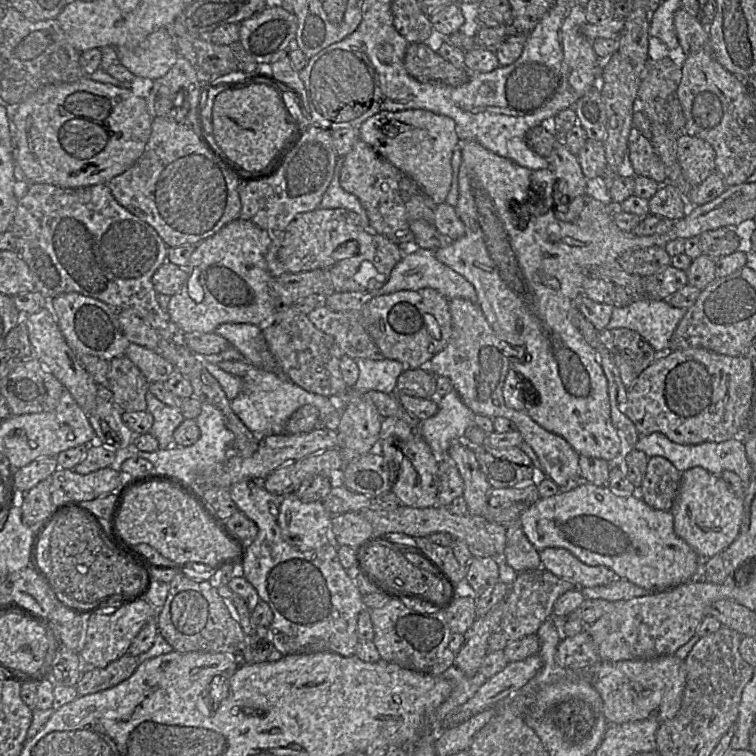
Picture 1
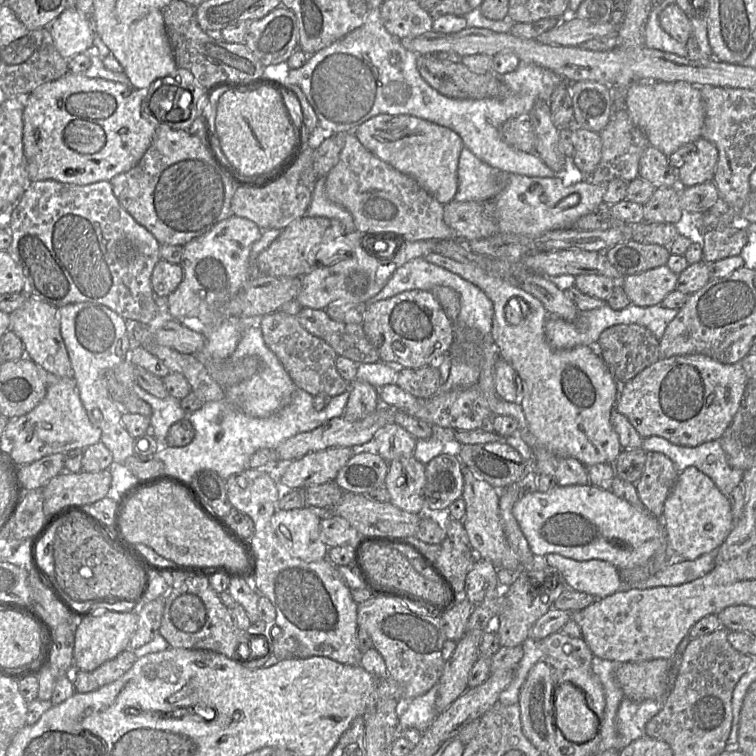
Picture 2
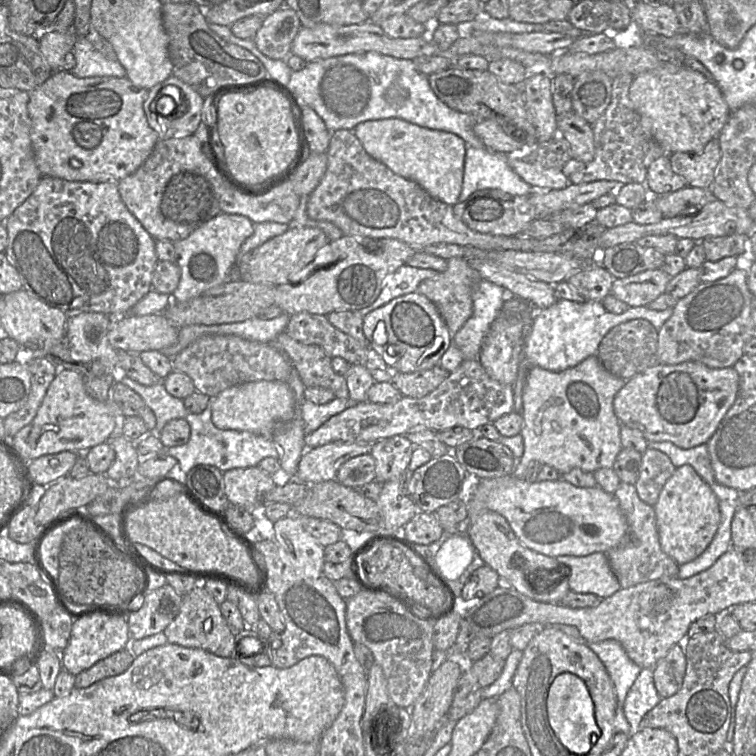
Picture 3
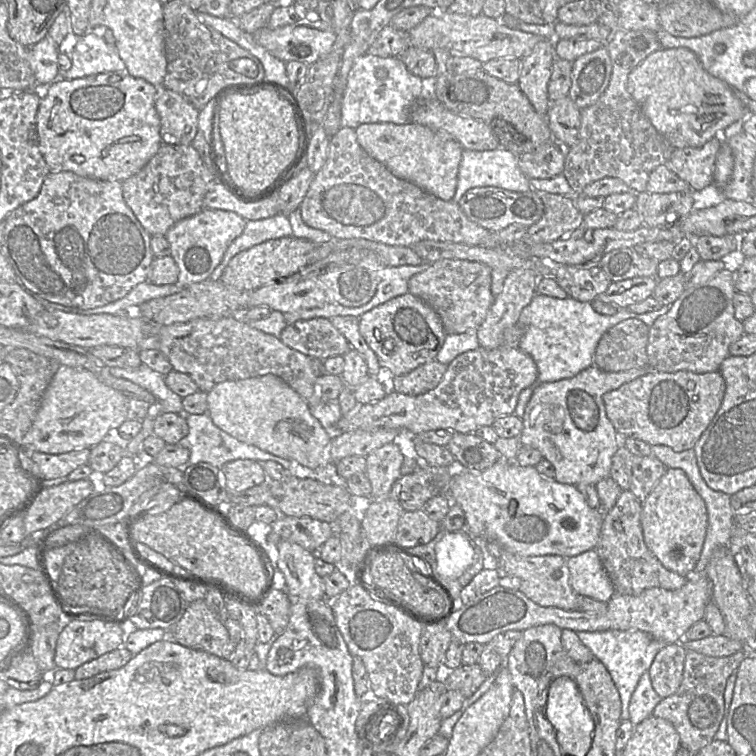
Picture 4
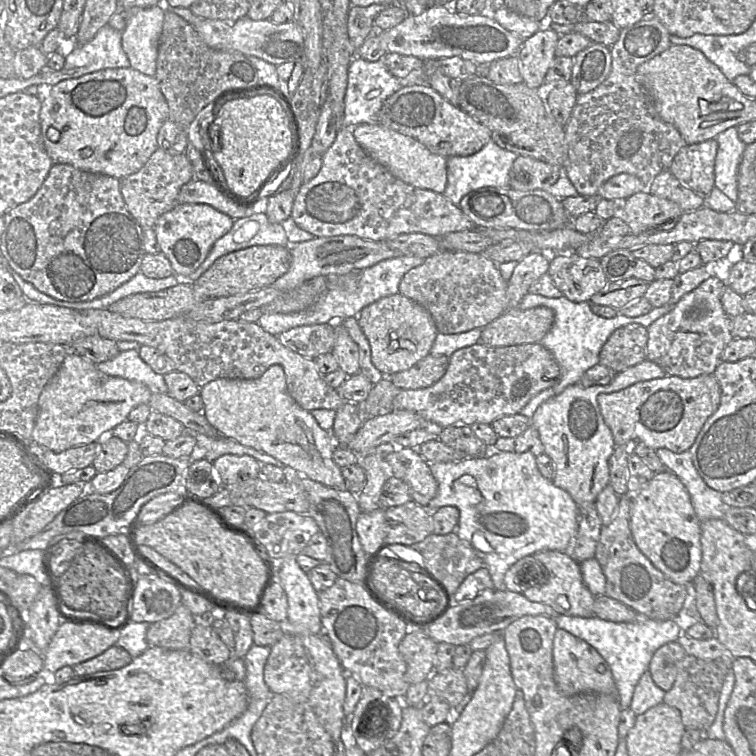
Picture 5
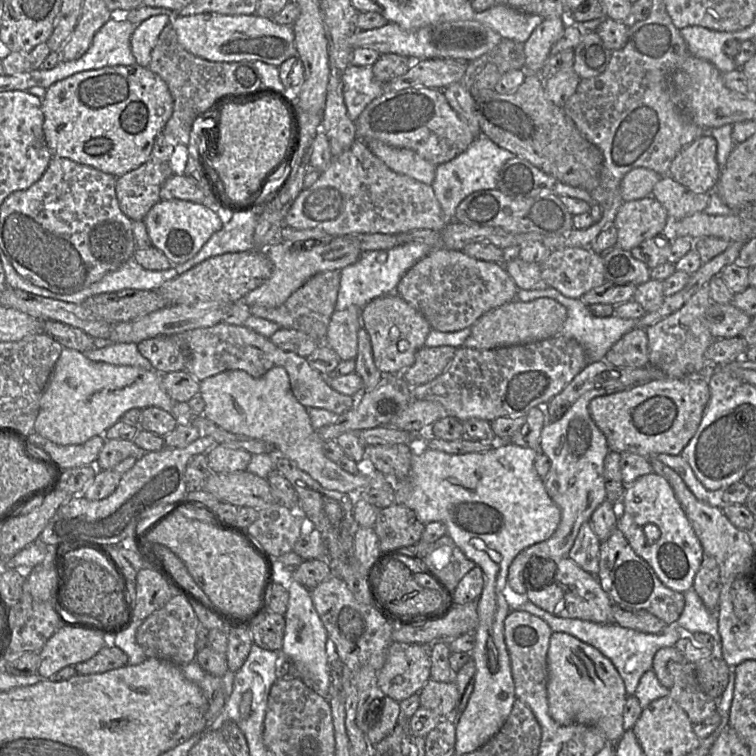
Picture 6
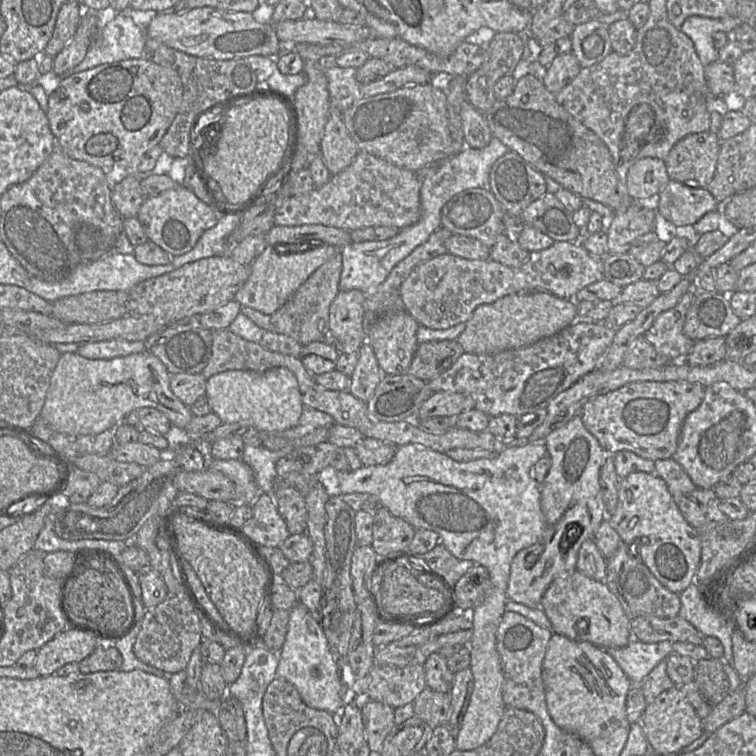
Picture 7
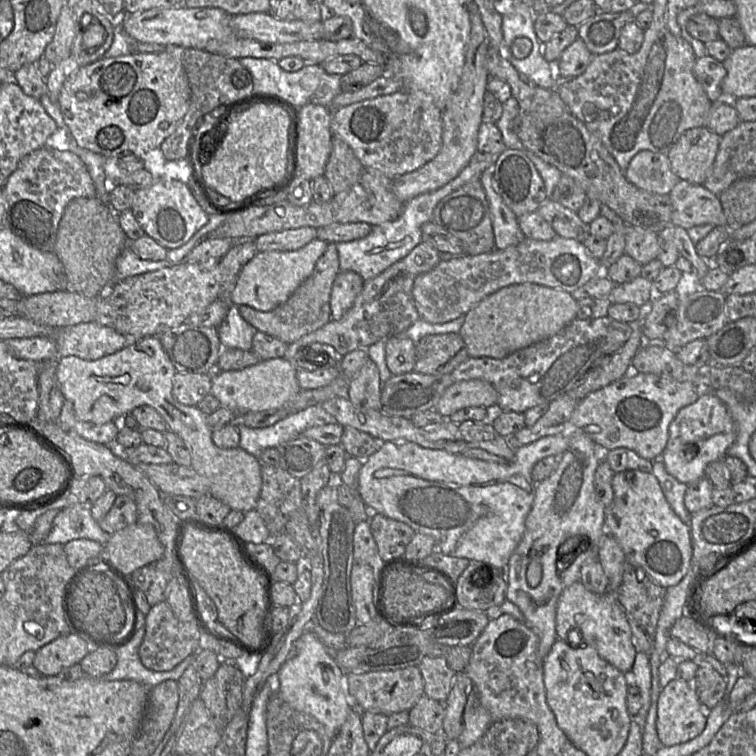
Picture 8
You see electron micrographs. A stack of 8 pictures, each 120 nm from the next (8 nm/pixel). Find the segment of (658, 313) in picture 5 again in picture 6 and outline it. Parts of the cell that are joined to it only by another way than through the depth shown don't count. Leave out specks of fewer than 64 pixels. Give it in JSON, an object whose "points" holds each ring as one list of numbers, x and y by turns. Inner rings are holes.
{"points":[[547,287,542,290,519,290,515,300,530,302,539,298,551,298,567,309,567,318,558,335,576,340,583,348,588,363,604,359,609,349,627,332,638,327,639,319,623,319,615,315,608,317,593,316,587,306,579,299,568,298,554,288]]}

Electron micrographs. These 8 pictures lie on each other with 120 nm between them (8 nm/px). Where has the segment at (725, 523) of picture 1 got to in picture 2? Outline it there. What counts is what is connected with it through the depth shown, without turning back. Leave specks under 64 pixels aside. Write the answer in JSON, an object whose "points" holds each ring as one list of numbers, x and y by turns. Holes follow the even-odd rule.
{"points":[[688,467,679,473,659,519,664,526,671,552,676,558,684,560,694,560,717,550,734,527,729,498,696,467]]}

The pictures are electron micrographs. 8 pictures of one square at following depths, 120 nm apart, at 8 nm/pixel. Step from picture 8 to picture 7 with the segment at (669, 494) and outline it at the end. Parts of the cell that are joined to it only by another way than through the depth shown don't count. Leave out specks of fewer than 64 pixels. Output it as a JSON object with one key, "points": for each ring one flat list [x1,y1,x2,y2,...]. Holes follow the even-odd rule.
{"points":[[673,458,658,459,654,464,654,473,665,481,675,503,683,494,697,488,684,468]]}

